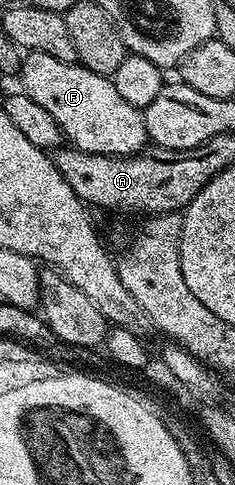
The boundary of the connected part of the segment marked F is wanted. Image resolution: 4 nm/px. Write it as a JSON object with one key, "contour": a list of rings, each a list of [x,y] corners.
{"contour":[[[29,52],[19,71],[20,91],[27,95],[61,127],[62,137],[72,147],[104,156],[131,156],[146,147],[145,117],[142,109],[131,106],[115,90],[112,79],[100,76],[80,64],[59,62],[51,54]]]}

